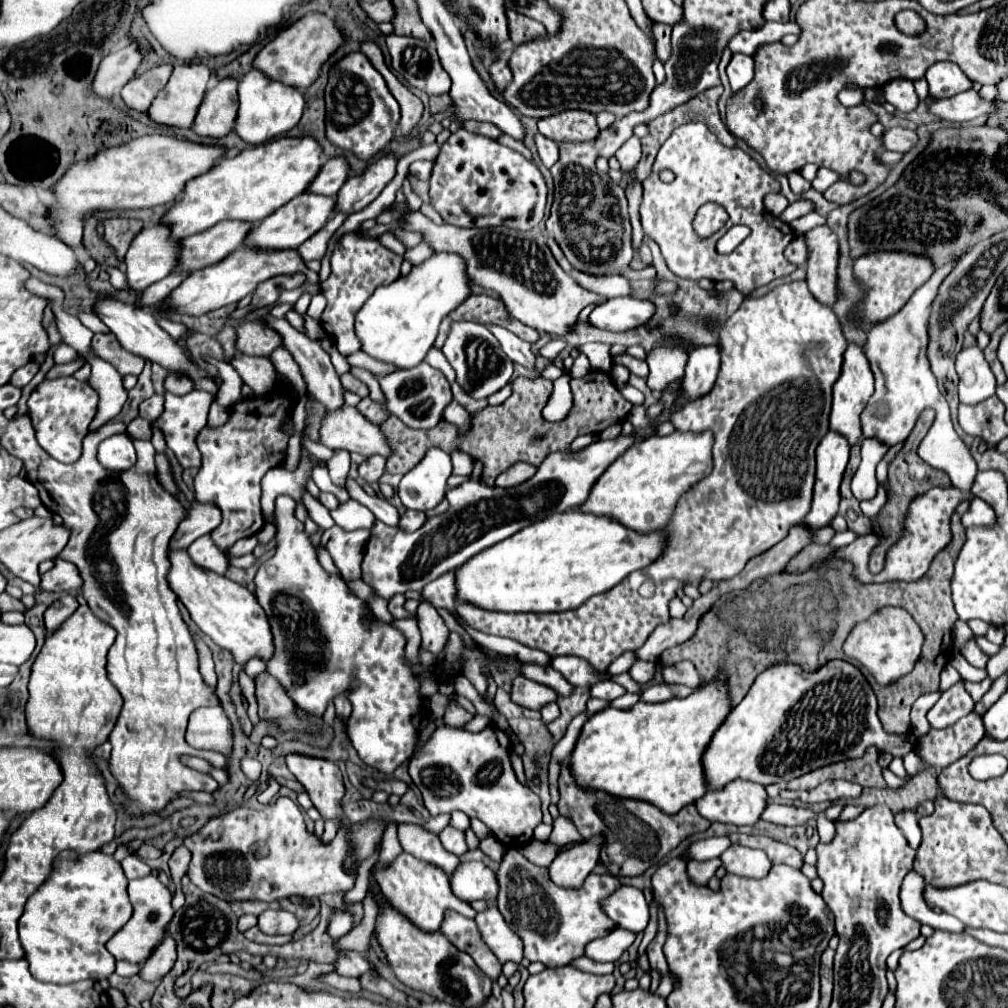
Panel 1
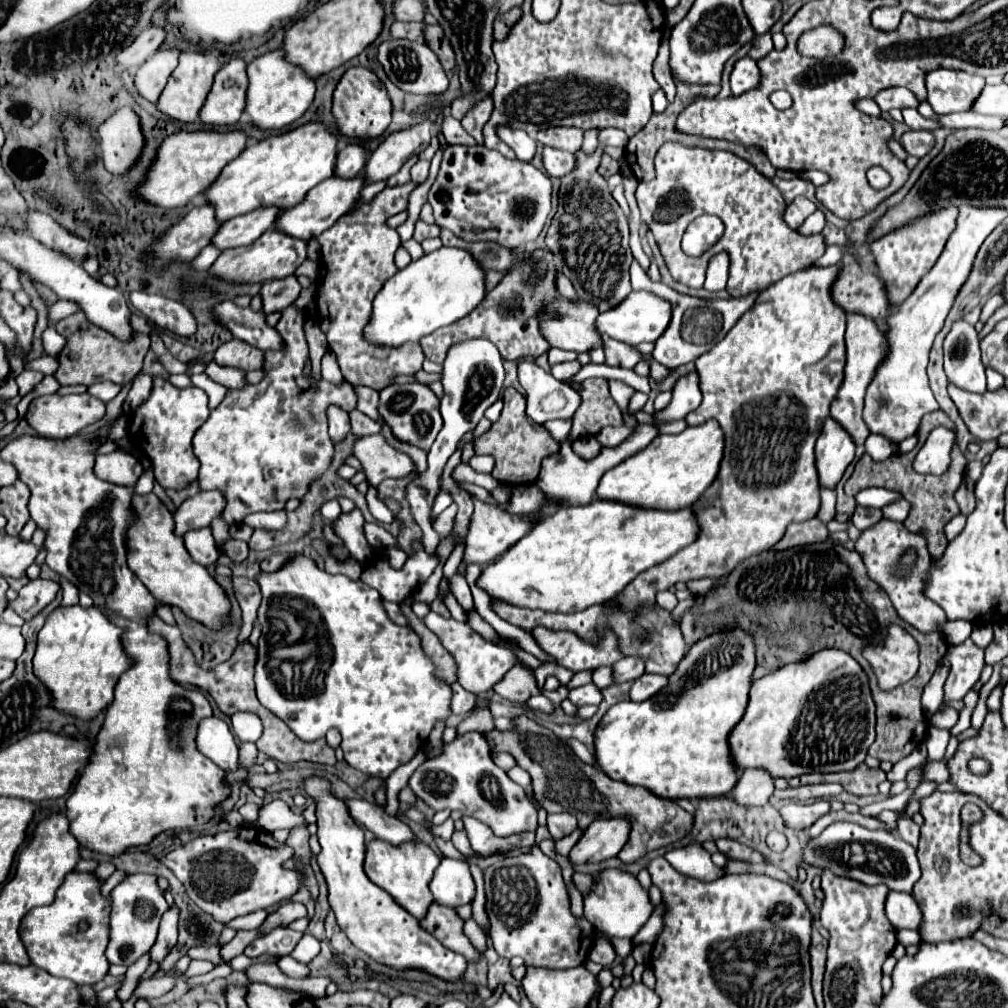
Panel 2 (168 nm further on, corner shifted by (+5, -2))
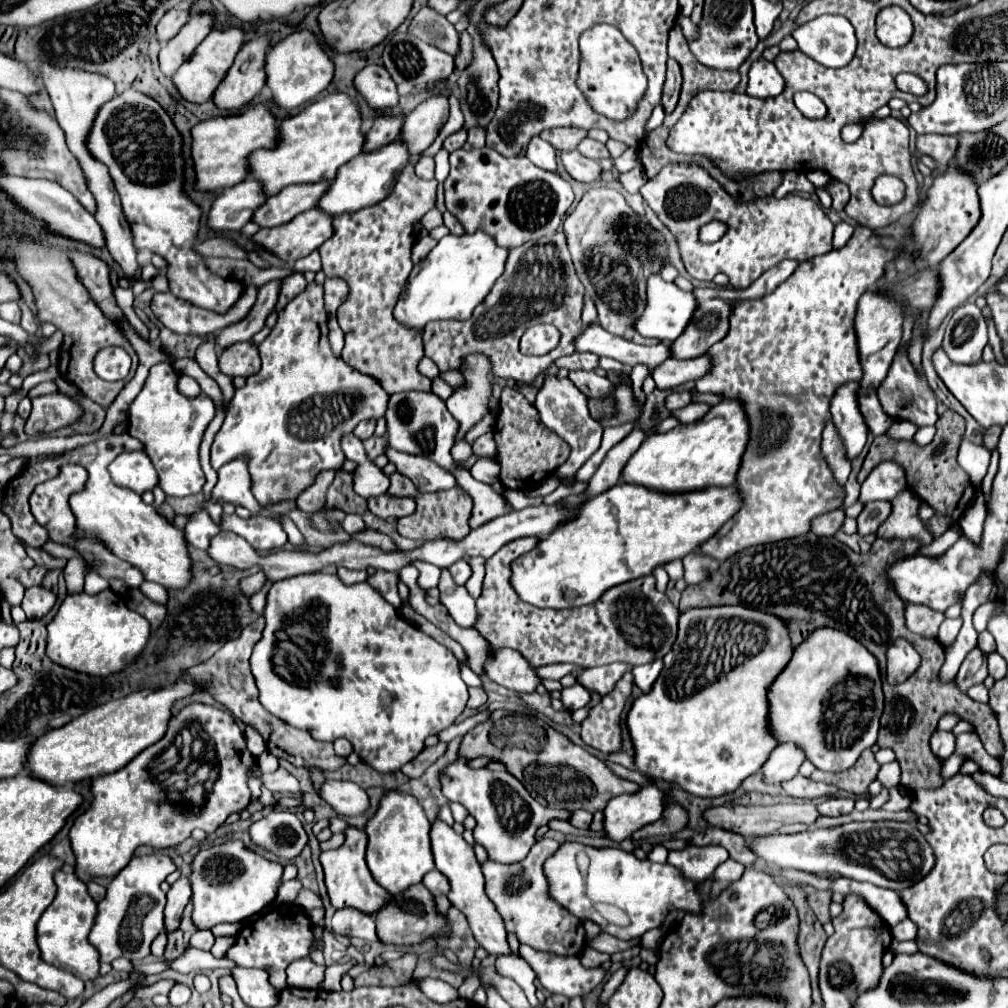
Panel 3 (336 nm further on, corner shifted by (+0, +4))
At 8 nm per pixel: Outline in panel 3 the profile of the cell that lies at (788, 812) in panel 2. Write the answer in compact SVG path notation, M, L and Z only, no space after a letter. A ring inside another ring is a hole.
M831 796L825 798L823 802L817 804L819 814L823 816L839 816L839 814L849 814L853 810L853 798L841 798L841 796Z

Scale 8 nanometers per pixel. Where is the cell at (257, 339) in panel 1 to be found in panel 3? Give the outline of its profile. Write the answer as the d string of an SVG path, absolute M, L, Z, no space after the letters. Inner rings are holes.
M239 342L225 348L219 356L219 368L227 376L251 376L261 368L259 350L253 342Z

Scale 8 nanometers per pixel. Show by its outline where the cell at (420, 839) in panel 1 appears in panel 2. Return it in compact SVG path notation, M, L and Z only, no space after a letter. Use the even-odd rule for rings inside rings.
M346 798L344 804L346 804L350 816L358 824L362 824L370 832L374 832L376 838L380 838L380 840L386 840L390 844L402 844L402 842L416 838L412 834L412 830L408 828L408 824L404 824L402 820L398 820L394 816L388 816L386 810L376 806L374 802L366 802L360 798Z

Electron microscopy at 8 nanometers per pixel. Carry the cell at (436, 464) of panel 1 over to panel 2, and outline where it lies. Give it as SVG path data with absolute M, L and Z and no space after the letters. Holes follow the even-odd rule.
M466 340L448 350L448 356L444 360L444 370L442 370L442 386L444 386L444 398L440 400L440 412L444 418L444 426L432 444L432 450L428 452L428 470L424 474L418 474L412 484L406 490L406 498L412 506L412 514L422 528L422 546L426 550L436 550L440 536L430 524L430 506L434 504L434 498L440 490L440 474L448 462L448 458L456 452L460 446L462 438L466 432L474 430L478 422L482 420L484 412L488 406L492 406L502 392L502 380L504 380L504 366L502 366L502 356L498 354L498 348L488 342L488 340Z

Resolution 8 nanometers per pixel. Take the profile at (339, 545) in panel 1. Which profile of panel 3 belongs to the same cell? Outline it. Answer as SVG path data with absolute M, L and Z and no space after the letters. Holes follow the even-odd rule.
M339 568L339 570L337 570L337 576L339 576L343 582L347 582L347 584L351 584L351 582L365 582L365 580L367 580L367 572L365 572L365 570Z

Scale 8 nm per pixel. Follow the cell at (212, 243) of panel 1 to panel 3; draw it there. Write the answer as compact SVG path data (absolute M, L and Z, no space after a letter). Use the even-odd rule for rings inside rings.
M329 182L323 184L295 184L283 188L279 194L267 198L255 212L251 222L259 228L275 228L289 222L293 216L315 208L319 196L327 190Z

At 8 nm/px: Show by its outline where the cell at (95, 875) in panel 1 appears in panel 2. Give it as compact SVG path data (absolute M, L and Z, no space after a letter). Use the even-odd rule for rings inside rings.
M66 874L50 906L30 910L20 928L22 942L34 966L50 972L52 976L68 978L76 984L96 984L110 968L104 956L108 944L108 918L110 900L100 894L100 882L92 874Z

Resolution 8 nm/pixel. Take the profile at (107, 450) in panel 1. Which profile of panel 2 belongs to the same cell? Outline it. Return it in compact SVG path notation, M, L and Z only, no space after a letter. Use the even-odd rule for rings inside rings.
M112 452L96 458L94 472L104 482L118 486L136 486L142 474L142 466L138 458L128 452Z

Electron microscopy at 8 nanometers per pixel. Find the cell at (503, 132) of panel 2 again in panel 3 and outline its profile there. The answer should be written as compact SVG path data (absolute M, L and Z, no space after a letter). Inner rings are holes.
M535 136L527 144L527 158L533 164L537 164L539 168L545 168L545 170L551 170L551 172L555 172L555 168L557 168L557 150L539 136Z

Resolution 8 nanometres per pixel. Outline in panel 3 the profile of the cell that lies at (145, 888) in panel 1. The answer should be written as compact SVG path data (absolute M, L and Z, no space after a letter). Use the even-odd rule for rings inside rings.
M149 854L133 858L107 886L105 898L99 902L95 926L89 934L89 942L99 950L101 962L113 962L115 958L127 958L139 962L149 956L151 942L163 932L163 908L165 892L159 884L175 872L177 866L165 854Z

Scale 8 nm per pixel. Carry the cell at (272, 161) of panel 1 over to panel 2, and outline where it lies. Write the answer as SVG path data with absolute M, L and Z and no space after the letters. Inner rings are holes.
M318 120L306 122L286 134L268 136L268 138L260 140L258 144L248 146L238 158L234 158L230 164L226 164L222 174L218 176L218 180L204 192L204 196L208 202L212 202L216 206L216 218L220 222L226 222L238 214L246 214L258 206L272 206L274 204L280 208L292 208L304 200L308 190L312 190L316 184L320 184L322 180L330 178L334 174L336 154L338 154L336 144L338 144L336 134L332 134L328 130L328 126Z

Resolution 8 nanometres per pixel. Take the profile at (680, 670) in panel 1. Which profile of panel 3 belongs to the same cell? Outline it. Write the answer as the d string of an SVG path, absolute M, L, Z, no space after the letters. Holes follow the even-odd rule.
M517 538L507 542L499 552L495 552L491 558L485 562L485 580L483 580L483 592L477 598L477 624L475 628L479 634L491 642L493 648L513 648L521 652L531 666L539 668L545 664L557 664L557 662L571 662L579 664L585 668L593 666L605 666L613 662L627 662L633 666L647 664L655 658L663 658L673 642L677 640L677 624L681 612L671 604L667 594L657 592L655 588L655 576L645 576L639 580L631 580L631 584L621 584L619 588L611 588L611 592L603 594L603 600L597 600L595 604L583 606L583 608L569 608L569 610L541 610L541 608L531 608L529 604L523 604L519 596L515 596L515 590L511 588L507 576L509 576L509 566L515 556L521 556L523 552L531 550L535 546L537 538Z

